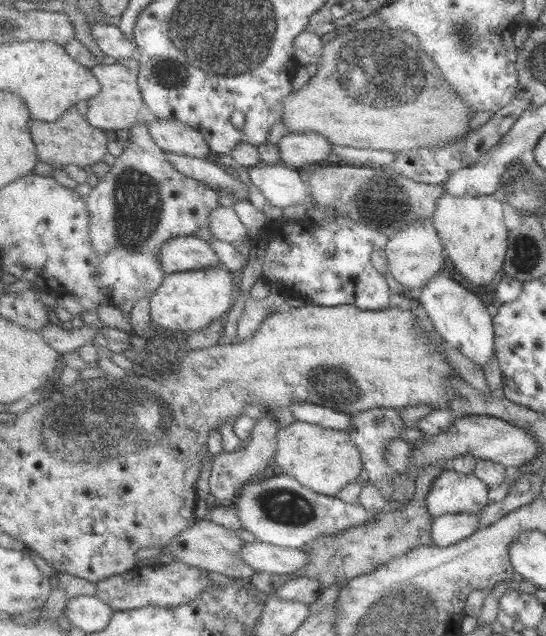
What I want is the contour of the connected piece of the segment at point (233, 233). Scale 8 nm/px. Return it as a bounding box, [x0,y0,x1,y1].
[210,204,252,246]

